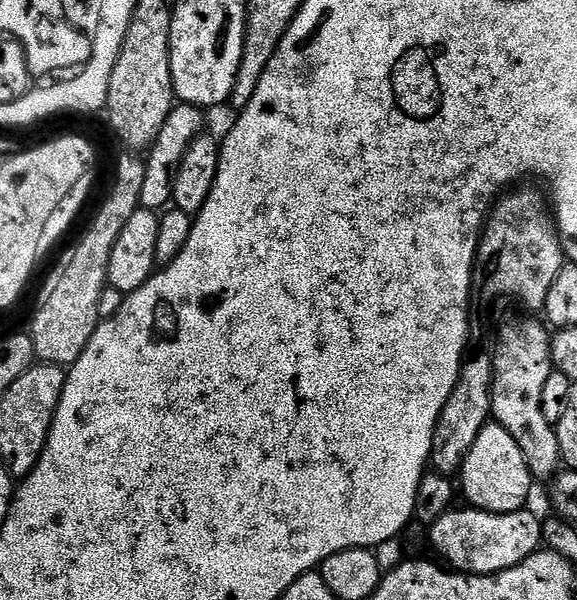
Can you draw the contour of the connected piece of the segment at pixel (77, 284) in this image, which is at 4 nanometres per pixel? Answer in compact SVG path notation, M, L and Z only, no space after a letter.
M126 154L118 164L118 173L114 176L114 185L102 204L102 209L94 216L90 229L82 236L79 244L74 244L58 260L58 265L50 272L42 293L38 296L38 309L34 312L34 321L28 328L28 335L34 343L34 355L41 363L60 364L73 366L76 361L82 359L82 352L90 345L90 339L95 336L100 327L98 307L102 292L108 287L108 262L112 250L116 246L116 238L120 238L120 230L128 226L128 218L136 214L136 210L142 202L142 187L144 186L145 163L137 155Z

